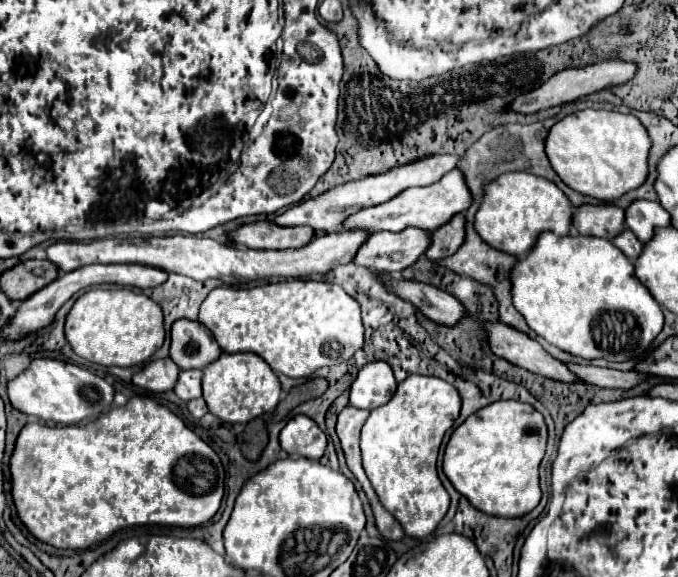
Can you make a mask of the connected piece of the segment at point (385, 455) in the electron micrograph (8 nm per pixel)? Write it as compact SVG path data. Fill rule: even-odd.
M409 376L397 386L395 396L375 408L361 430L363 470L371 480L383 508L397 518L411 538L427 538L449 508L449 494L437 476L437 454L445 430L461 410L459 392L435 376Z

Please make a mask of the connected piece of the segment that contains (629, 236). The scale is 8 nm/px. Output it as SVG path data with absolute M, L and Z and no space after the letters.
M625 228L625 230L621 230L621 234L617 234L613 240L611 240L631 262L641 254L641 242L637 240L637 236L629 230L629 228Z

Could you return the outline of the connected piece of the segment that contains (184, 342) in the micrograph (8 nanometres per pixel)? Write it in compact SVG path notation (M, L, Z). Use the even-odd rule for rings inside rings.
M177 320L171 328L171 358L181 370L203 370L215 358L219 358L221 348L211 338L209 330L191 320Z

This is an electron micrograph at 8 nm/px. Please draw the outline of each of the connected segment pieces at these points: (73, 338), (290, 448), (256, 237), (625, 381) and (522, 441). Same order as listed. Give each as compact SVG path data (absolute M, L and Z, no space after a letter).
M93 288L85 292L67 314L65 336L73 352L101 366L139 366L145 364L165 340L163 314L157 302L129 288L105 290Z
M293 416L279 434L281 448L287 454L319 460L325 454L327 438L309 416Z
M257 220L243 224L227 234L235 246L255 248L255 250L283 250L283 248L301 248L313 238L313 228L309 226L291 226L283 228L269 220Z
M565 362L565 366L569 366L569 370L573 370L573 374L577 374L581 382L589 382L589 384L605 386L605 388L633 388L635 384L647 378L637 372L619 372L619 370L599 368L599 366L589 366L589 364Z
M517 400L493 402L455 428L445 448L443 472L477 510L489 516L521 516L541 500L539 464L545 456L545 444L547 426L533 406Z

